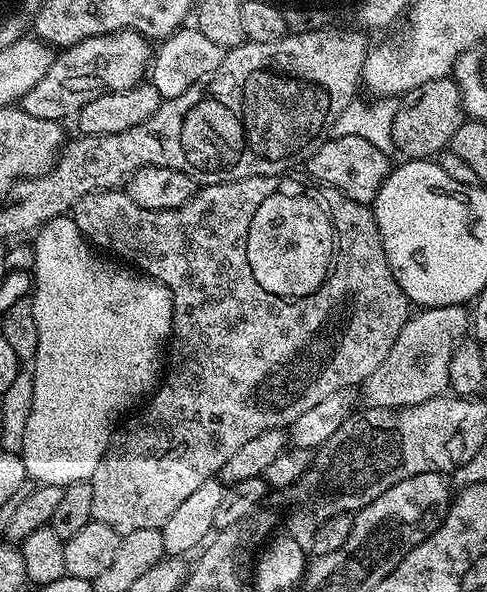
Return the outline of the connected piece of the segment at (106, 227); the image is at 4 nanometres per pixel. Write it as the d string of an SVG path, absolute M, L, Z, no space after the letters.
M281 174L277 175L277 184L271 184L271 190L265 190L265 196L261 192L261 200L259 200L259 176L250 176L244 180L228 180L225 184L207 184L200 187L195 195L189 198L189 202L185 202L180 208L137 206L137 202L133 202L133 198L129 198L123 190L96 190L85 194L85 198L76 202L73 219L83 239L94 245L96 249L106 250L108 253L120 252L124 256L122 259L128 265L134 266L138 271L150 276L152 280L162 282L171 292L173 306L169 337L171 365L168 368L166 365L165 382L160 383L150 399L146 401L147 409L144 412L136 411L112 435L101 462L97 462L97 470L91 475L89 481L93 490L92 520L101 522L120 534L150 528L162 529L163 523L173 515L173 510L177 510L177 506L181 506L181 502L185 502L185 498L189 498L189 494L193 494L193 490L197 490L201 482L218 477L225 462L229 462L229 458L233 458L233 454L237 454L237 450L241 450L245 442L253 442L253 438L265 434L265 430L290 429L293 421L301 418L305 410L317 406L317 402L325 402L329 394L350 389L350 384L362 385L363 381L368 380L377 370L377 366L385 362L389 350L393 350L397 342L397 334L401 334L401 326L405 326L409 315L409 301L387 261L374 211L366 204L358 204L355 208L355 256L349 256L347 260L347 270L349 270L345 276L347 288L341 288L343 272L335 276L341 240L331 212L333 208L329 206L329 200L327 202L323 200L322 190L321 194L317 194L318 183L307 178L302 179L298 180L295 174L285 174L285 184L281 184Z

